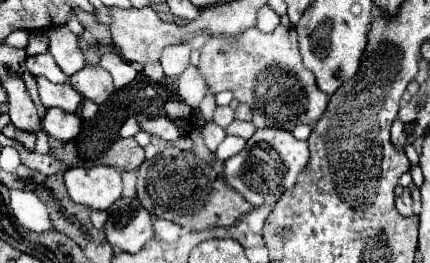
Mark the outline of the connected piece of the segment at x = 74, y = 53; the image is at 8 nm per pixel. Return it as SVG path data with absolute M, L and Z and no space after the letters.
M54 26L48 30L50 34L50 54L56 64L64 70L66 76L72 76L80 68L84 68L84 56L78 48L76 36L66 26Z

